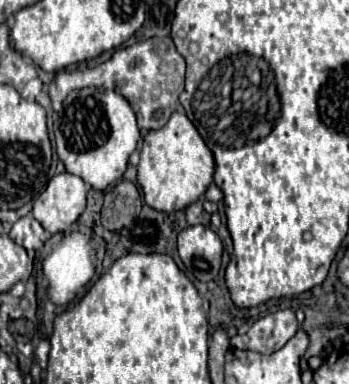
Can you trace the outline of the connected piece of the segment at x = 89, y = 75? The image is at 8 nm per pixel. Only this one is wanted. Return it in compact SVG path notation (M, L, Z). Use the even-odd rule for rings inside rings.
M151 37L145 41L139 41L131 47L117 49L111 59L103 61L97 67L87 69L63 69L57 71L53 81L49 83L49 97L51 101L63 101L71 91L83 89L83 87L97 87L97 89L109 89L119 95L123 95L131 109L137 115L137 123L141 129L161 129L171 113L179 109L179 93L183 89L185 79L185 61L177 53L175 43L171 37Z

